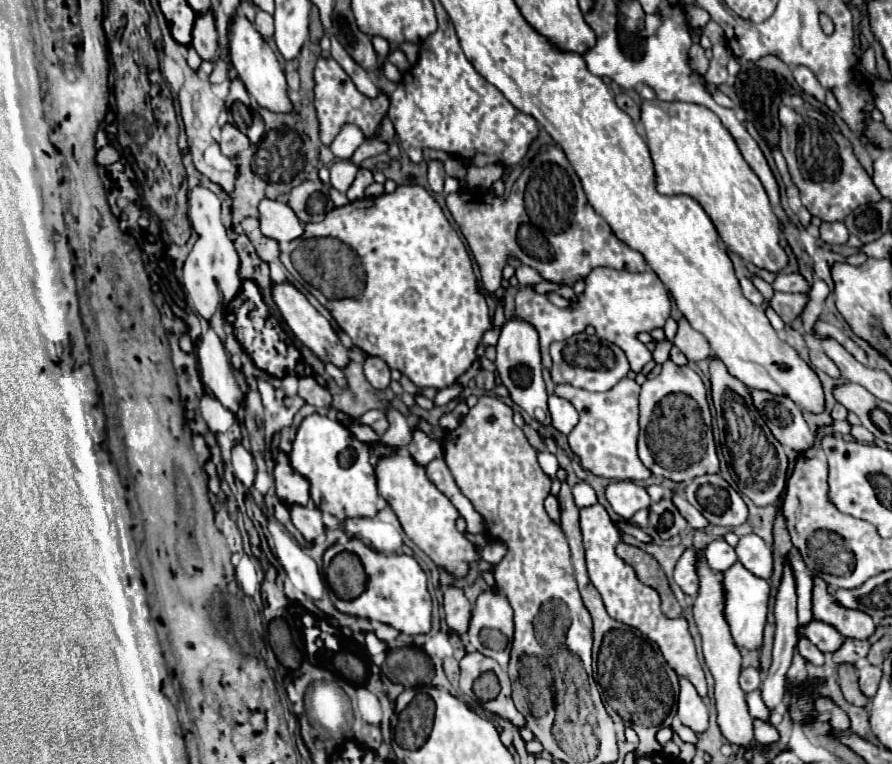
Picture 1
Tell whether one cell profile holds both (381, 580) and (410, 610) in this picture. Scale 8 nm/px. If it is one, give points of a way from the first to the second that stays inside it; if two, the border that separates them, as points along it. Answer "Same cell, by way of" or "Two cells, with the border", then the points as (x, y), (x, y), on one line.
Same cell, by way of (404, 600)

